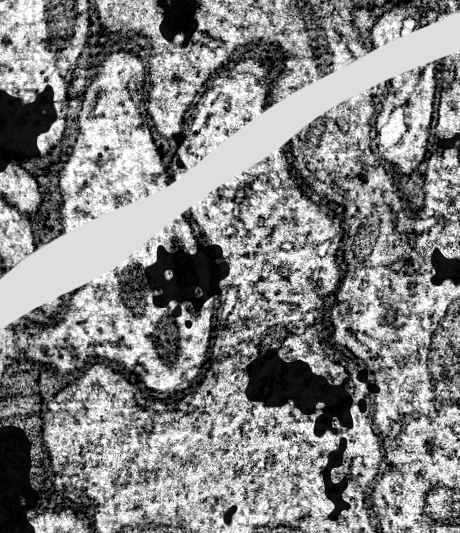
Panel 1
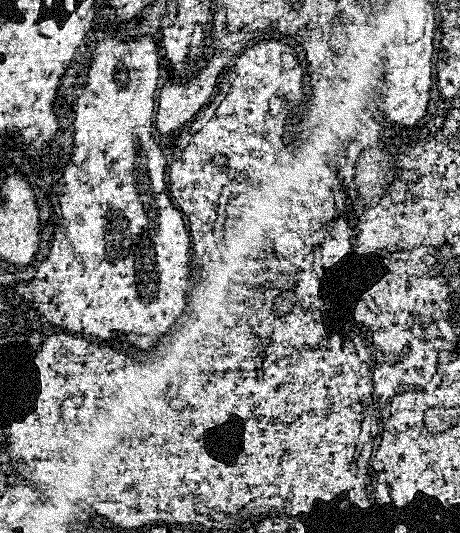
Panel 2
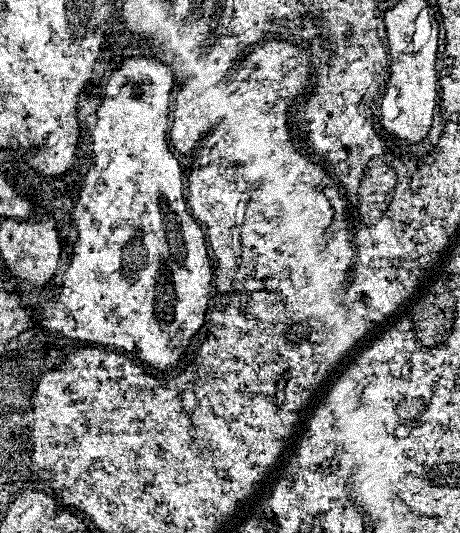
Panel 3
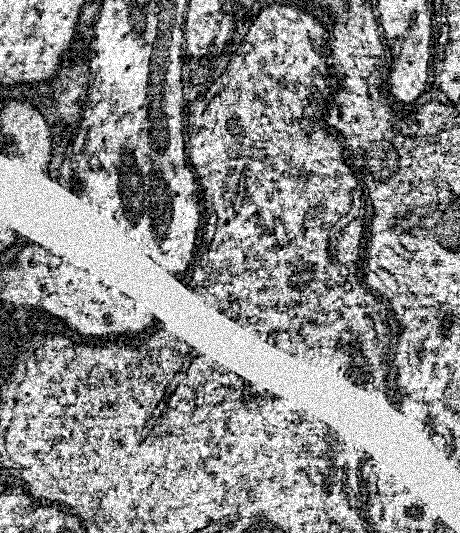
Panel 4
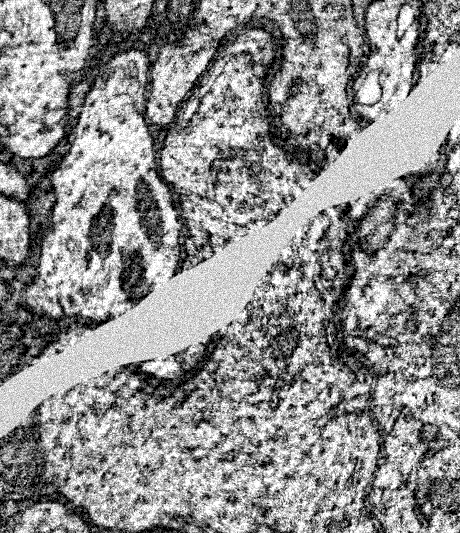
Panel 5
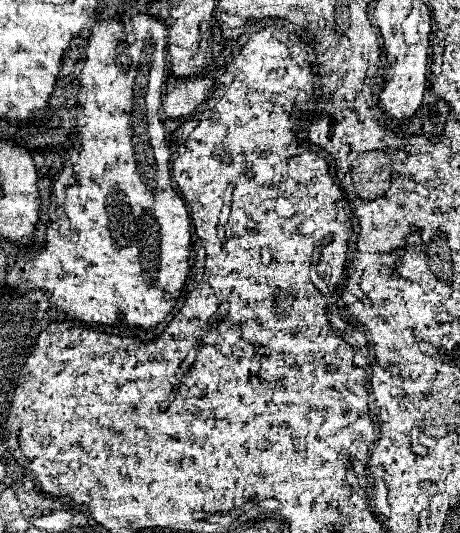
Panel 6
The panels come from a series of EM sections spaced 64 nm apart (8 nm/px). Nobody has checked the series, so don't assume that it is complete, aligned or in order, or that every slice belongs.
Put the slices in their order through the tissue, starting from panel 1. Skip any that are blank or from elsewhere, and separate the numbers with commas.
1, 5, 3, 2, 6, 4

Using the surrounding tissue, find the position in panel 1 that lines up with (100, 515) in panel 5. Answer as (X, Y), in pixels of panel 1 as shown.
(104, 525)

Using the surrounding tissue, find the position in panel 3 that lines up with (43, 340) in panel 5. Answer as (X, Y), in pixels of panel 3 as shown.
(63, 366)

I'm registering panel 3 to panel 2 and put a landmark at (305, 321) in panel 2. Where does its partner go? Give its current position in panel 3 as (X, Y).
(325, 348)

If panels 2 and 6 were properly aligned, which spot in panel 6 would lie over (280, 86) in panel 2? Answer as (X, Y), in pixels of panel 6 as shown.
(284, 80)

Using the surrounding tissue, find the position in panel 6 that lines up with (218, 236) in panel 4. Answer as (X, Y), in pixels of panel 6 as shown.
(206, 253)

